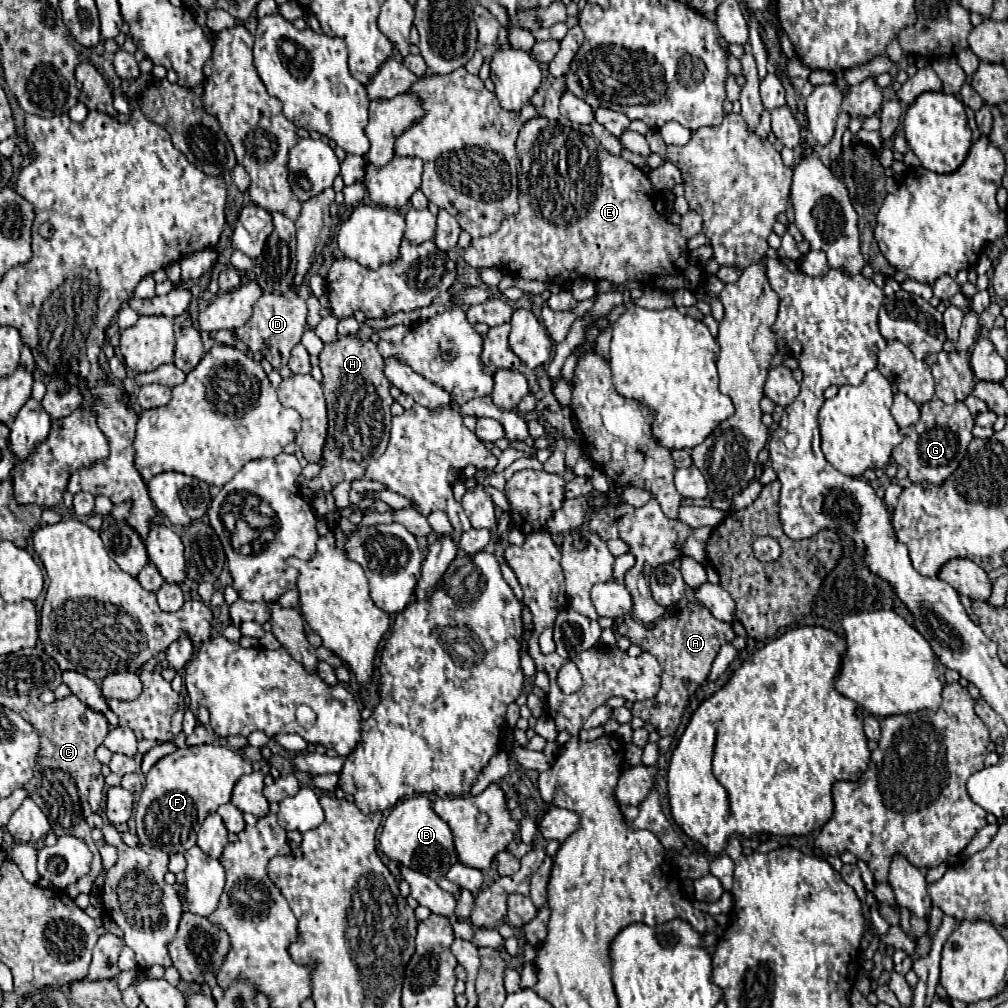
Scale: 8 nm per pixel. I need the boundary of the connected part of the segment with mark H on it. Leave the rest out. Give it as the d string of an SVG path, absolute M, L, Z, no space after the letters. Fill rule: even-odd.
M338 336L336 342L324 344L324 350L320 352L320 368L324 374L322 388L328 404L328 432L332 438L326 438L322 470L308 482L308 488L312 492L318 492L320 488L326 490L324 500L312 502L316 514L324 516L336 510L330 494L332 486L342 480L362 478L368 462L386 450L392 418L390 406L394 400L390 396L390 380L384 376L384 358L370 340L364 342L356 336Z

